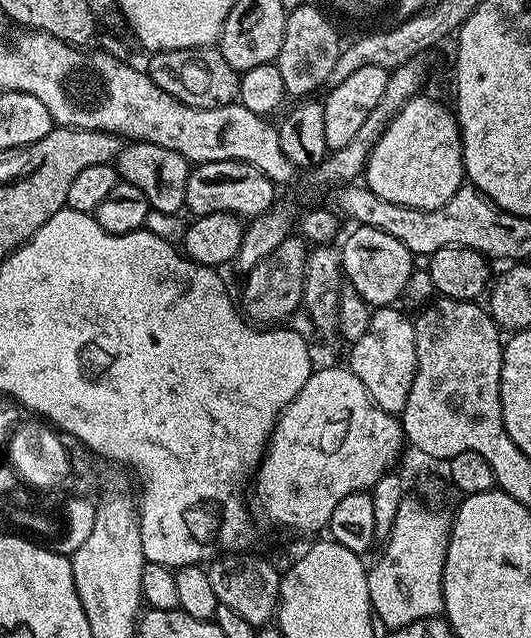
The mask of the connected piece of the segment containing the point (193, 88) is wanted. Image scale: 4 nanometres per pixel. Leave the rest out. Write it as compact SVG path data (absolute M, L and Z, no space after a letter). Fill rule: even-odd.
M217 46L156 51L149 58L150 79L156 81L156 85L160 85L164 93L172 93L176 101L184 101L184 105L200 109L216 109L233 103L238 98L239 72L234 71L232 65L228 65L228 61L224 61Z

